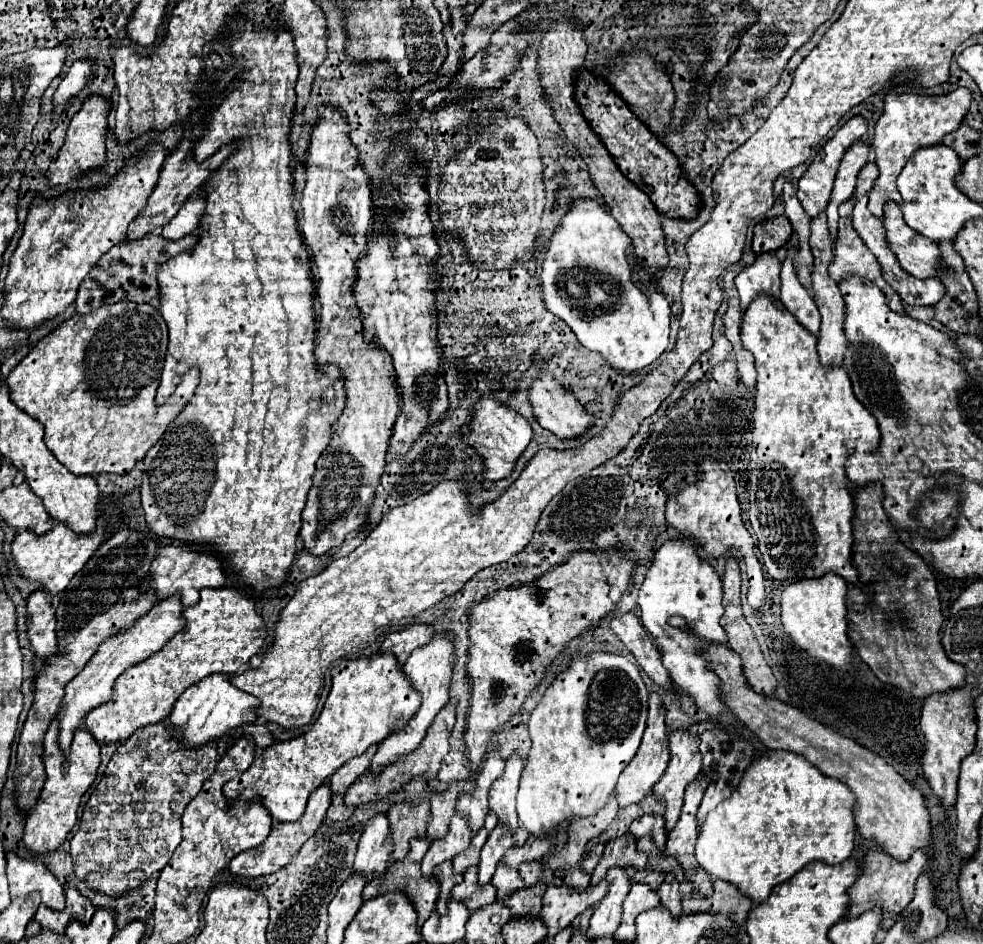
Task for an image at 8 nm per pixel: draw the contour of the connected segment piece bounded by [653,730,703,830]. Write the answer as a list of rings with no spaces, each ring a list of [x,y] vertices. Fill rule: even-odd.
[[[675,730],[669,734],[669,750],[671,760],[655,784],[653,794],[665,800],[665,828],[671,830],[681,816],[683,808],[683,792],[695,776],[701,774],[701,752],[699,752],[699,734],[689,730]]]

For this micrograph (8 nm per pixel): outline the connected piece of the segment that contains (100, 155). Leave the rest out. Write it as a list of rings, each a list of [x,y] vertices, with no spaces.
[[[91,94],[89,98],[83,100],[81,110],[69,122],[67,138],[65,138],[65,144],[61,146],[61,150],[59,150],[57,160],[47,170],[49,186],[59,186],[59,184],[71,182],[73,178],[105,164],[105,160],[107,160],[107,156],[105,156],[105,152],[107,152],[105,134],[107,134],[109,112],[111,112],[111,102],[101,94]]]

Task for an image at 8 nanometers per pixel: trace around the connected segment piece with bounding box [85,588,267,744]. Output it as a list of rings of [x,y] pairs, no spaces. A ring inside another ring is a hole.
[[[233,588],[201,590],[201,600],[195,606],[185,608],[183,614],[187,620],[185,628],[177,632],[159,652],[127,668],[115,680],[111,700],[87,714],[85,728],[97,742],[123,742],[137,728],[163,722],[171,714],[173,704],[183,690],[215,672],[239,672],[251,656],[261,652],[267,638],[267,626],[257,614],[255,604]]]

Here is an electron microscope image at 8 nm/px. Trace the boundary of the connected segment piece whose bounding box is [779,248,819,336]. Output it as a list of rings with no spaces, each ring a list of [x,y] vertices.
[[[789,248],[787,258],[781,266],[781,296],[779,296],[779,300],[785,304],[785,308],[797,318],[797,322],[805,330],[809,330],[813,336],[817,336],[819,310],[815,306],[815,300],[809,296],[809,292],[797,280],[797,274],[793,270],[795,254],[797,254],[797,248]]]

